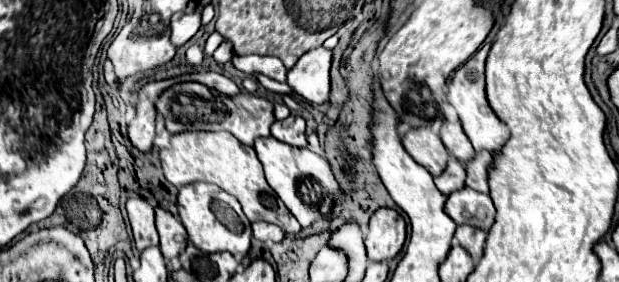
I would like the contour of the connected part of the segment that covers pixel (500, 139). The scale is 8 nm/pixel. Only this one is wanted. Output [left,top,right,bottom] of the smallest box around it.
[447,33,509,155]

